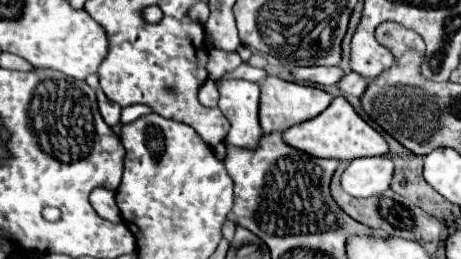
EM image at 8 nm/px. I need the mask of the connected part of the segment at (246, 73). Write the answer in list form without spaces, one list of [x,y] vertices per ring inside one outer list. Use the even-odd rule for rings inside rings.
[[[241,62],[239,68],[225,74],[223,78],[245,78],[245,80],[251,80],[251,82],[263,82],[267,78],[267,72],[261,70],[261,68],[249,66],[249,62]]]

